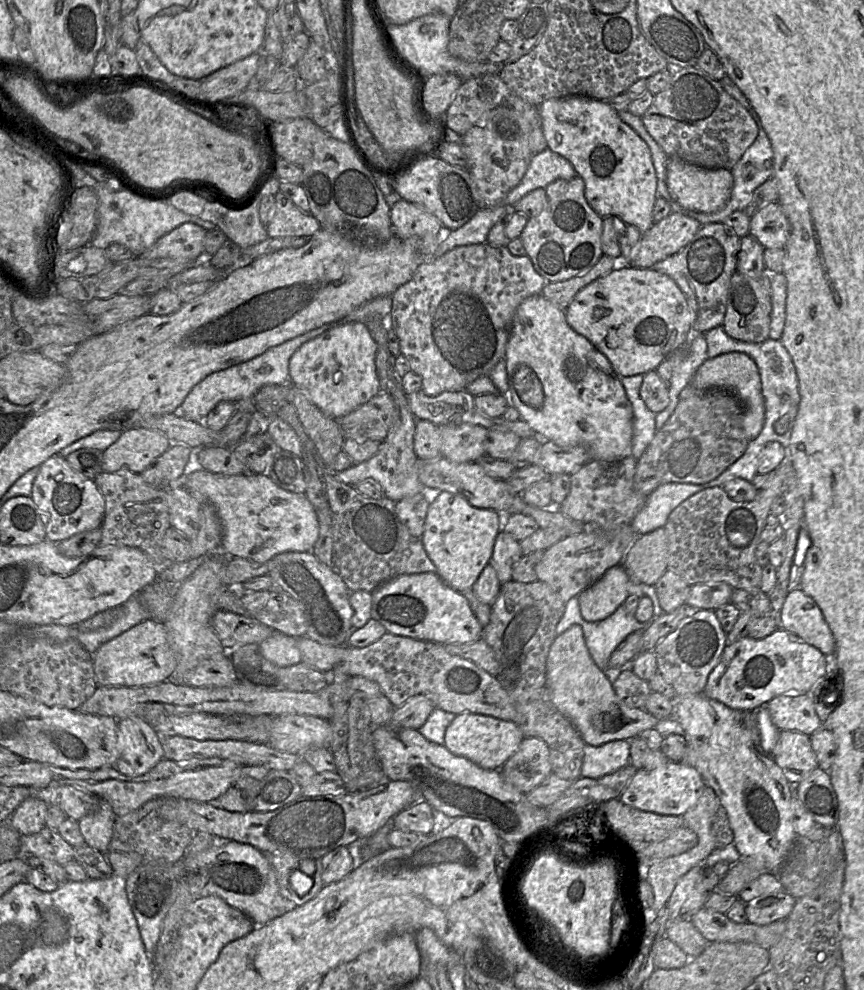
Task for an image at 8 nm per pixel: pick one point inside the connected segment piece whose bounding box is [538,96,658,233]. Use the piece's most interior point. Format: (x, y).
(616, 164)

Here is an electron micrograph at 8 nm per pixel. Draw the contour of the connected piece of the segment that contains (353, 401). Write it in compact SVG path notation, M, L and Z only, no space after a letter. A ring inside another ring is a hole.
M353 322L331 328L304 343L289 361L289 381L304 390L327 416L343 417L381 393L376 370L378 346L367 325Z

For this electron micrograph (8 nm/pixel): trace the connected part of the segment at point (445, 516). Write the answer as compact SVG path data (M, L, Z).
M451 492L431 494L422 544L437 569L436 574L447 585L459 593L469 590L490 563L496 537L502 530L504 515L492 509L475 507L461 495Z

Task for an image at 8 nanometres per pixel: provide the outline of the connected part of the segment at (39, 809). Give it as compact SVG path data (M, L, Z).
M37 798L25 799L10 815L8 823L20 834L38 833L45 826L47 804Z

